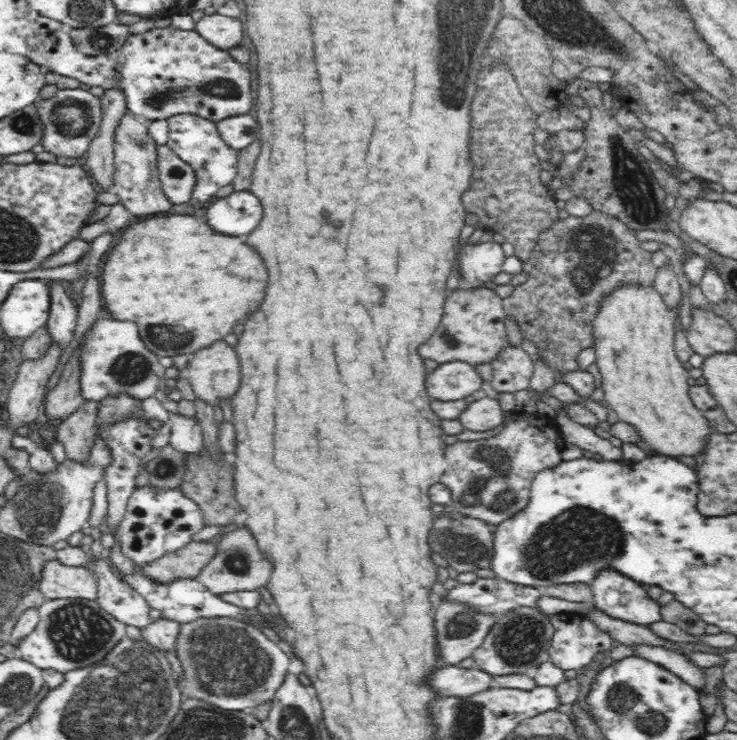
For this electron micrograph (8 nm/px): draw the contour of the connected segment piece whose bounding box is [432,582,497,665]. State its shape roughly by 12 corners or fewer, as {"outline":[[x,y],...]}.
{"outline":[[432,590],[442,664],[471,658],[497,621]]}

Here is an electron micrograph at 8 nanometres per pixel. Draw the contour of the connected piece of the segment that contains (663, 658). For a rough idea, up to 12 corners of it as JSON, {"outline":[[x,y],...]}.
{"outline":[[648,644],[631,647],[635,656],[663,666],[697,691],[704,669],[682,654]]}

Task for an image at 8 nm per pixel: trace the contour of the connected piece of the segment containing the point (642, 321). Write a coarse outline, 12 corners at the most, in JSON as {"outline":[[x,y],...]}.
{"outline":[[610,292],[593,347],[608,408],[657,454],[700,457],[674,317]]}

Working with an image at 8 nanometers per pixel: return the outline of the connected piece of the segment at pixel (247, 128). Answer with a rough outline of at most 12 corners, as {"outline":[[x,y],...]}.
{"outline":[[250,114],[219,121],[224,143],[242,150],[256,140]]}

